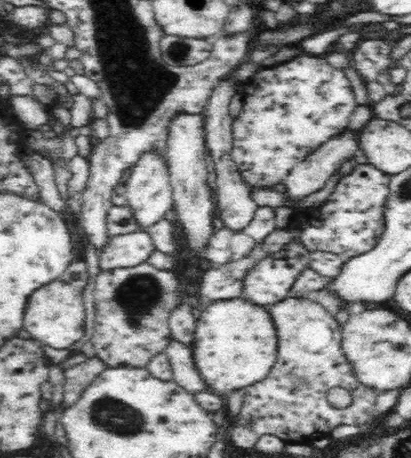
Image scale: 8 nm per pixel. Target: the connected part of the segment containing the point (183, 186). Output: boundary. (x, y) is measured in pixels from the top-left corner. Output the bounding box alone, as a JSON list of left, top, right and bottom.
[165,113,215,255]

